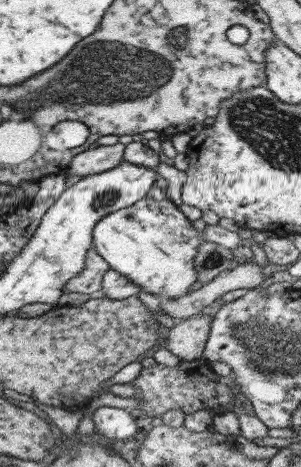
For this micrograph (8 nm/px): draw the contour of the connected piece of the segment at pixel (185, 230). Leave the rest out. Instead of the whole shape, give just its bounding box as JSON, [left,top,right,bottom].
[92,196,201,300]

